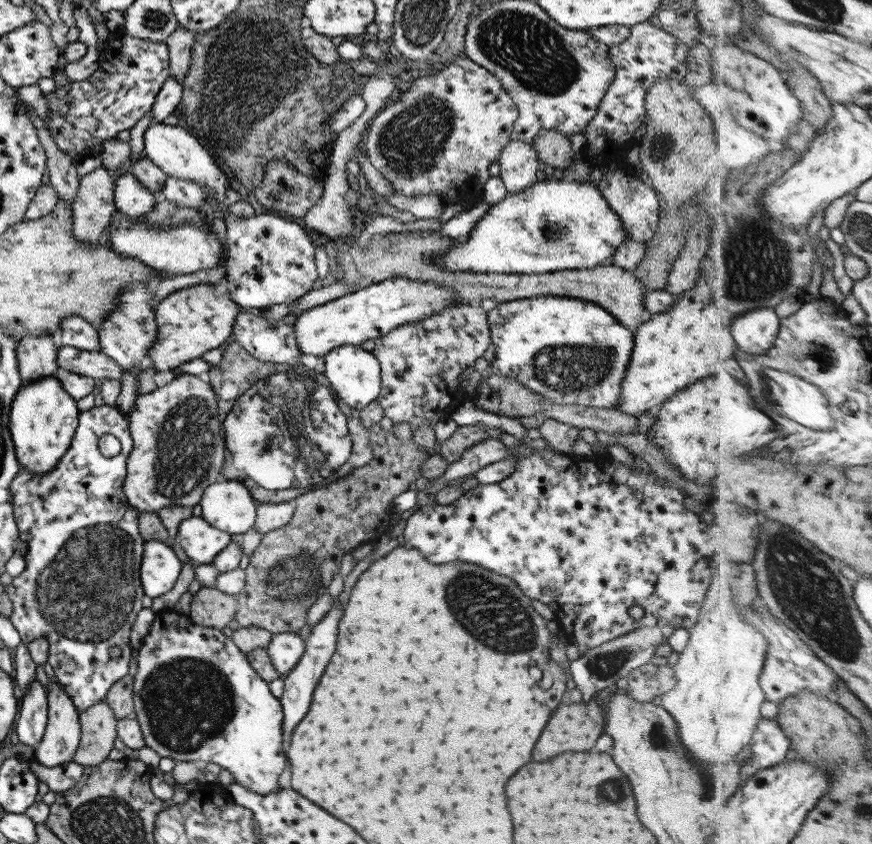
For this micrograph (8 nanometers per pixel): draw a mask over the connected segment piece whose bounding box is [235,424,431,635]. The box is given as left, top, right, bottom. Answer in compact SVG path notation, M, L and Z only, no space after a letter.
M373 424L369 428L369 441L371 449L373 450L372 460L365 464L363 467L355 468L346 477L337 478L334 483L322 486L322 488L312 487L300 495L294 500L296 501L296 508L291 518L291 521L280 529L271 531L263 535L261 543L256 547L256 550L249 556L250 563L245 569L245 587L236 596L237 597L237 611L235 619L238 620L240 627L257 626L269 630L273 635L280 634L281 632L294 632L298 633L300 628L307 624L307 610L320 598L328 592L328 586L332 582L334 576L338 575L340 561L342 556L346 553L351 553L362 542L375 542L381 535L386 534L388 526L393 521L393 510L391 504L392 499L402 492L406 492L411 483L415 483L420 477L420 465L431 455L426 453L424 449L418 449L418 445L413 440L402 441L394 435L393 431L384 431L379 424Z

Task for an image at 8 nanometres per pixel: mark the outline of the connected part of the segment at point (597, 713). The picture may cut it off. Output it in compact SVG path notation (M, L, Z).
M590 700L584 704L583 702L576 704L568 701L568 704L560 704L552 718L548 720L542 736L538 738L536 746L534 746L534 760L548 760L560 752L586 752L590 748L594 748L598 737L605 732L605 712L604 707L600 705L598 700Z

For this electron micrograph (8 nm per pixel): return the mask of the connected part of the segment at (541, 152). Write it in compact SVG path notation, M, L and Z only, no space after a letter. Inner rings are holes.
M553 130L540 131L533 140L537 155L546 164L565 170L574 160L574 150L569 137Z

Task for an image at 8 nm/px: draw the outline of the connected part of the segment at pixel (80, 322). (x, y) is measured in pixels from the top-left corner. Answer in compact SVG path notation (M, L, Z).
M73 314L61 322L58 334L53 336L56 347L72 346L81 352L100 351L97 328L87 320Z

